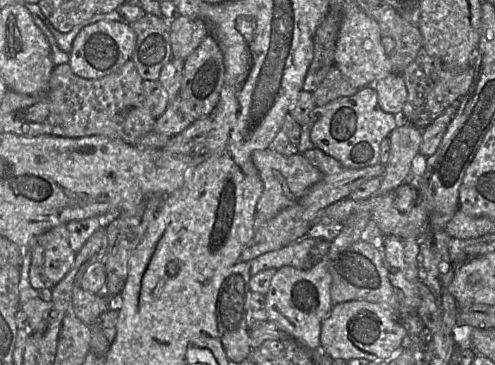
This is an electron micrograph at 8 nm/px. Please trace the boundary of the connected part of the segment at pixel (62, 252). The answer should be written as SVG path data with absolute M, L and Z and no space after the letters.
M66 224L53 227L39 235L32 241L31 247L25 250L30 250L32 255L29 277L31 285L37 290L51 290L69 272L76 256L76 252L74 252L69 245L69 231Z

